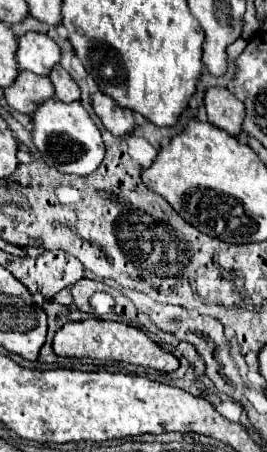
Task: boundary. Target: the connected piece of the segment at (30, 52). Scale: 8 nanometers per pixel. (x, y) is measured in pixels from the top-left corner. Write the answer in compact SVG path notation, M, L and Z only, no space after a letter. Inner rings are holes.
M28 32L18 38L16 60L20 70L30 70L40 76L48 76L50 70L60 62L60 46L44 34Z

